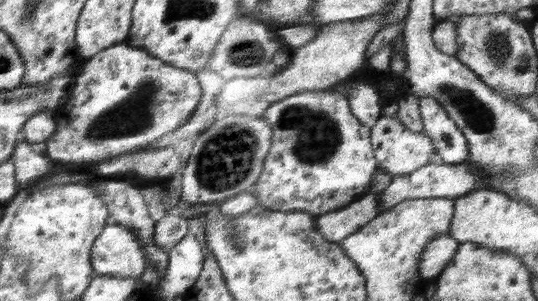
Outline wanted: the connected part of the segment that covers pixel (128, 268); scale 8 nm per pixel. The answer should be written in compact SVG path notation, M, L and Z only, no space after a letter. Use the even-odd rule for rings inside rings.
M111 222L92 246L90 258L98 275L140 277L145 269L145 253L134 232Z

